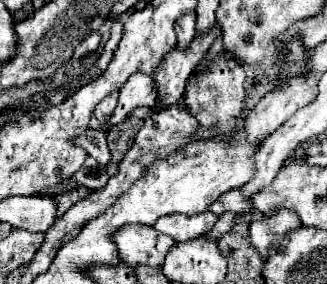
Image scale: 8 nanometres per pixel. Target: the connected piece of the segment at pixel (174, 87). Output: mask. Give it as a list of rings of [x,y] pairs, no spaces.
[[[216,23],[210,33],[206,35],[196,34],[186,51],[174,49],[166,57],[162,69],[152,75],[156,85],[158,85],[157,100],[162,103],[159,111],[166,109],[172,103],[176,103],[176,99],[180,99],[184,95],[184,87],[186,87],[186,81],[188,81],[192,69],[199,65],[214,40],[221,35],[222,29]]]

